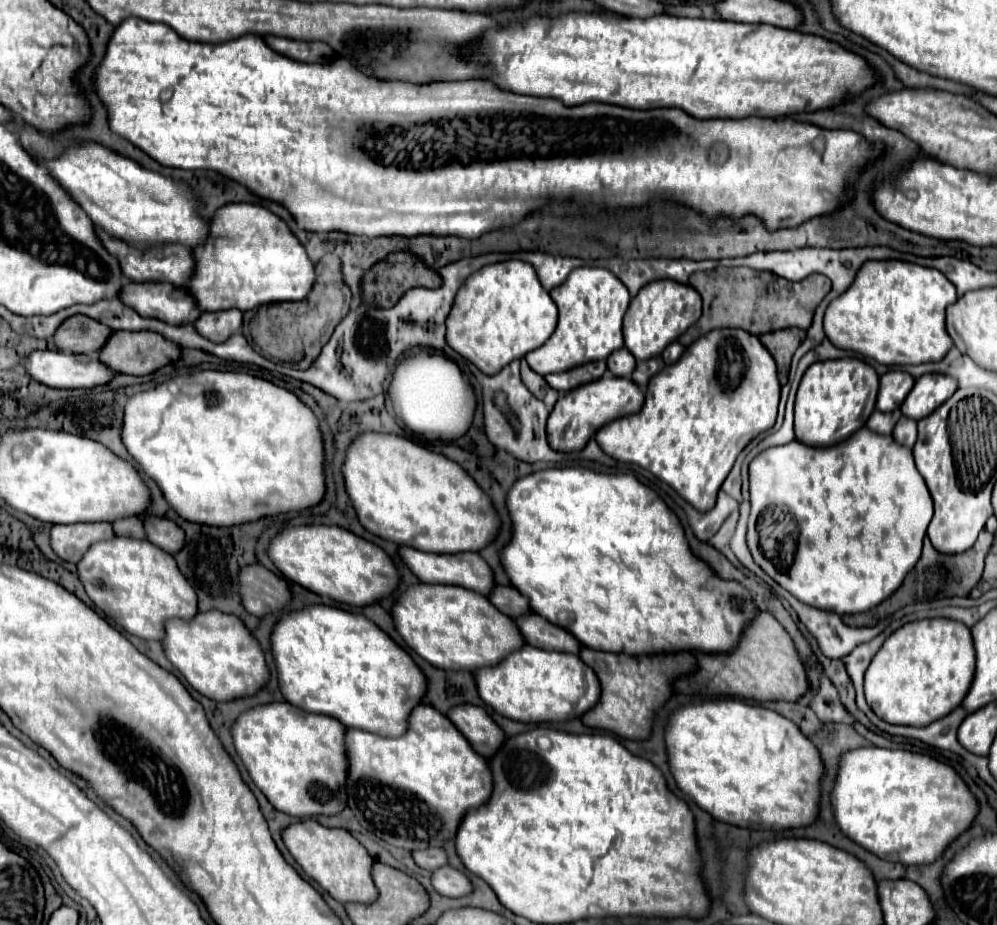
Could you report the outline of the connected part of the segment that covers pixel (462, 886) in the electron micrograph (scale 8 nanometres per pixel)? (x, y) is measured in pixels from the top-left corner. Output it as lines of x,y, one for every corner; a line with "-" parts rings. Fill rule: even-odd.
444,866
444,868
434,870
432,872
432,884
440,894
450,896
450,898
468,896
474,890
468,876
462,874
460,870
452,868
452,866

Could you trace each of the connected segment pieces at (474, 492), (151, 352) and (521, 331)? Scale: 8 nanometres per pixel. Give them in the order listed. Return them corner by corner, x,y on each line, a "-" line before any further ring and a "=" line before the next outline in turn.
376,432
358,436
346,452
342,472
360,524
384,540
434,554
458,554
480,552
498,534
498,512
474,478
460,464
408,438
=
114,332
106,346
100,350
100,362
108,364
116,372
122,374
134,374
134,376
146,376
156,372
158,368
164,368
170,362
180,360
182,348
176,342
170,342
168,338
162,338
158,332
=
506,260
482,266
480,270
470,274
466,282
460,286
454,298
454,310
450,310
450,318
446,318
446,342
484,374
498,374
502,366
540,348
552,336
556,320
556,304
552,302
550,294
542,288
534,268
522,260

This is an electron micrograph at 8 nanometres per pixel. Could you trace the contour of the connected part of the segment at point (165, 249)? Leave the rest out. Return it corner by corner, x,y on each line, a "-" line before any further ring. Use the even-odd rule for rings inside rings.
98,226
94,228
102,246
106,246
106,250
110,250
110,254
118,258
122,266
122,274
132,282
170,282
174,286
188,284
194,270
192,250
188,246
162,246
162,250
148,250
146,254
142,254
142,250
134,250
134,246
126,246
126,242
118,242
118,238
110,238
106,230
98,230

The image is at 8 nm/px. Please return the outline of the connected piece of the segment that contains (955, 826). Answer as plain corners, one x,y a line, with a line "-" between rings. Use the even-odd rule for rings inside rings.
876,746
842,756
832,806
836,822
848,838
878,858
904,866
932,864
952,840
972,826
978,814
974,794
952,766
926,754

